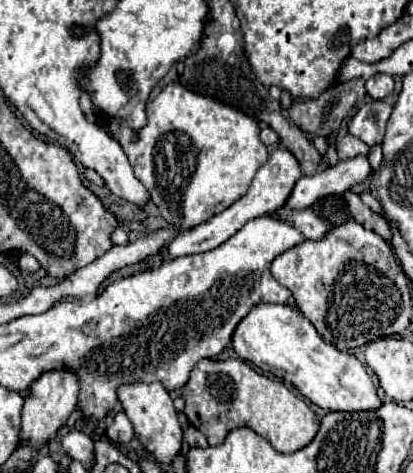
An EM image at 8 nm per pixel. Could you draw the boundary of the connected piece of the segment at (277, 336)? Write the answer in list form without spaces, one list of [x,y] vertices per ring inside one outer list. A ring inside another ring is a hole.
[[[280,303],[256,305],[232,335],[232,349],[268,375],[294,385],[306,399],[326,411],[374,411],[382,405],[364,365],[352,355],[326,343],[314,325],[296,309]]]

